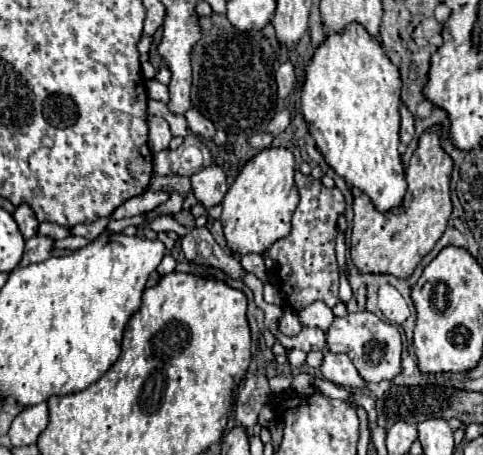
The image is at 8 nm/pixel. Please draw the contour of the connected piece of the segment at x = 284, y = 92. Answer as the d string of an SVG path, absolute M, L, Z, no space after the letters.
M285 62L277 68L275 72L275 80L277 80L277 94L279 98L287 98L289 92L295 88L295 72L291 62Z

